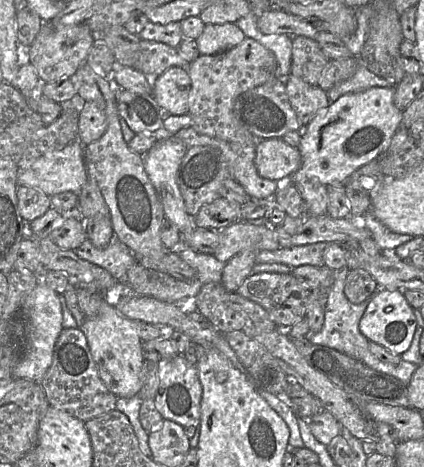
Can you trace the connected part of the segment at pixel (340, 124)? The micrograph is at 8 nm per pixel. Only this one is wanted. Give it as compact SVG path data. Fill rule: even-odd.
M371 87L348 93L320 110L300 132L298 151L301 164L288 177L277 180L278 190L301 181L340 185L359 167L382 156L401 127L402 111L393 102L395 87Z

